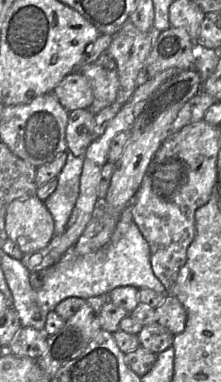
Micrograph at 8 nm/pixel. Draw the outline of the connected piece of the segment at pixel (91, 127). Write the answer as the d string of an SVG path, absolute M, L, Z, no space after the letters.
M78 109L69 112L66 127L67 152L84 157L90 144L97 138L94 113L89 109Z

